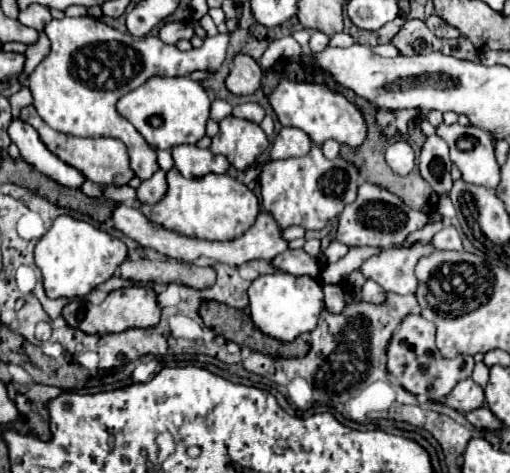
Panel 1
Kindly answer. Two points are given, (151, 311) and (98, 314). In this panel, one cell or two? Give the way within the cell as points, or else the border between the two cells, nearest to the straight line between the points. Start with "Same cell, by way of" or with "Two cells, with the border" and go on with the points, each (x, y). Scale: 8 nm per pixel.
Same cell, by way of (125, 303)

